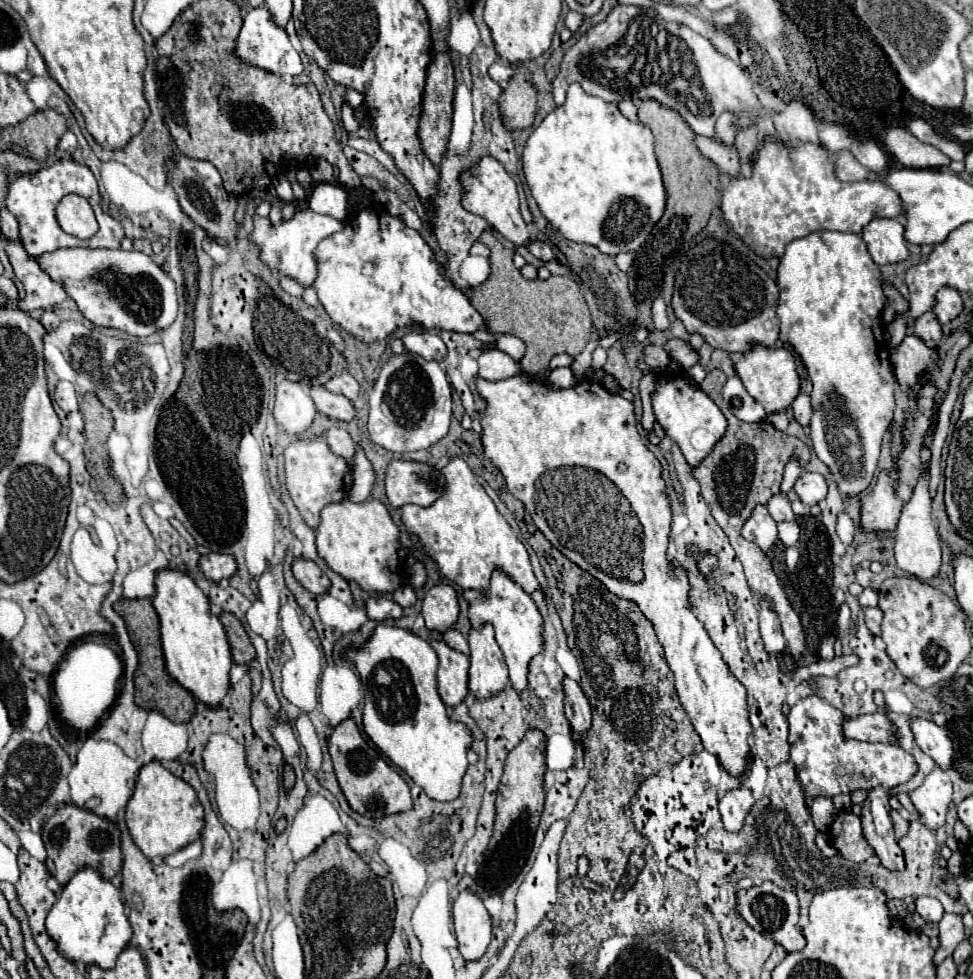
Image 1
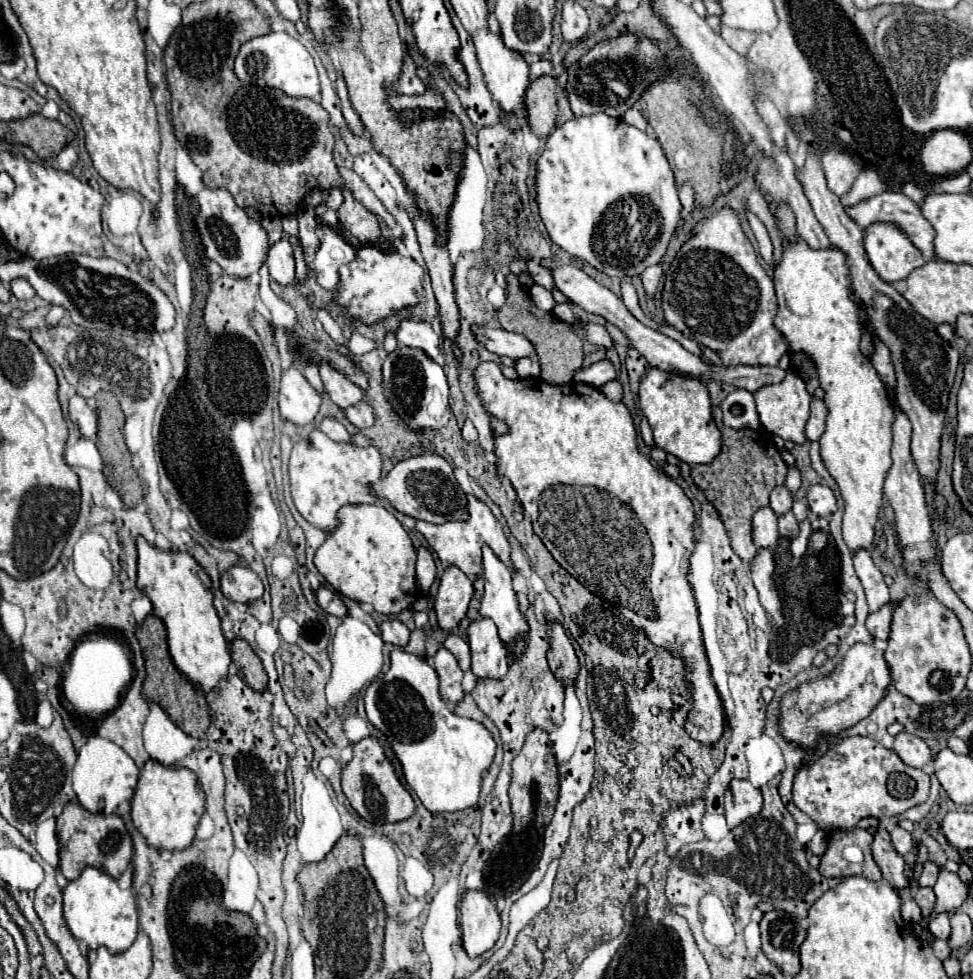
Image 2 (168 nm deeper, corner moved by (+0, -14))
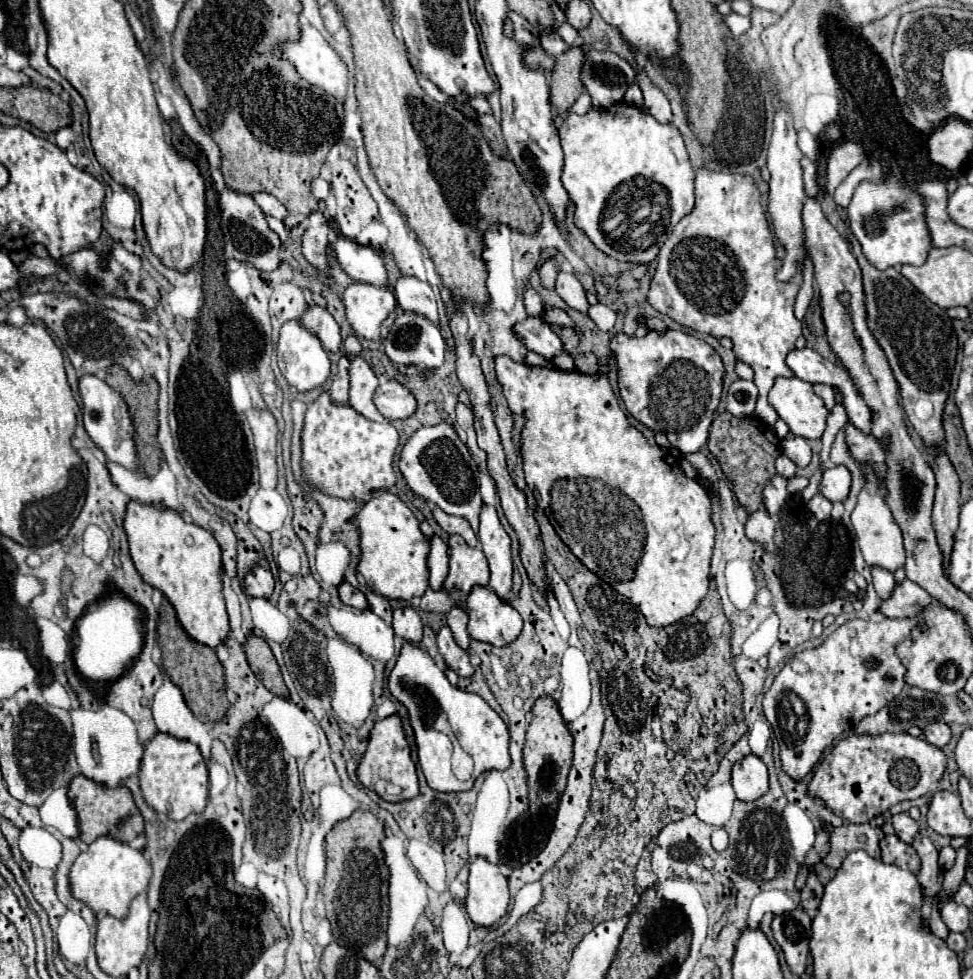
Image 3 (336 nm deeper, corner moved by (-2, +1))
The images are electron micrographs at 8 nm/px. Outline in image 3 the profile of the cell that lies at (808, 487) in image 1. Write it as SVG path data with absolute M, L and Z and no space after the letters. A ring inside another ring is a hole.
M829 467L823 471L819 493L831 503L835 503L847 499L849 487L851 487L851 473L847 471L847 467Z

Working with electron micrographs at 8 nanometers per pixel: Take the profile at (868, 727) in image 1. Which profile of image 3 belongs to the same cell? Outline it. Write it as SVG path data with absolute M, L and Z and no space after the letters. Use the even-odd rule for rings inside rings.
M933 723L933 725L929 725L929 727L923 729L923 739L927 743L931 743L933 747L941 749L941 747L945 747L949 743L951 731L949 731L949 727L945 723Z

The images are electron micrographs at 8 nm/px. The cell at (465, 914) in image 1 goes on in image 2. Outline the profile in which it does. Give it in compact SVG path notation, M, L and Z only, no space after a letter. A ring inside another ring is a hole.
M467 890L461 902L463 948L467 956L477 958L493 948L501 932L501 916L495 902L481 890Z

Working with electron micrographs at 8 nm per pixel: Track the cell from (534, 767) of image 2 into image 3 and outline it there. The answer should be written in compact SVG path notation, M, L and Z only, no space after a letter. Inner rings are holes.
M547 695L539 697L531 709L531 723L527 727L527 741L523 747L523 769L527 773L529 785L529 809L509 825L499 847L499 861L511 869L531 861L535 855L539 855L543 845L547 845L559 797L565 789L565 781L571 769L571 735L557 703Z

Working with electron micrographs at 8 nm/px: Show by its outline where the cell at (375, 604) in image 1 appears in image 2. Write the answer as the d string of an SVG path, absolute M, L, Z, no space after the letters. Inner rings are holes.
M389 618L387 622L381 624L381 636L383 636L383 640L385 640L387 644L401 646L401 648L403 648L403 646L409 642L411 630L409 630L403 622L399 622L399 620L395 620L395 618Z

